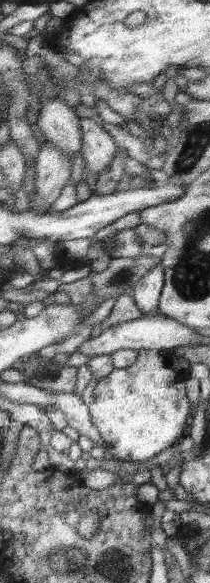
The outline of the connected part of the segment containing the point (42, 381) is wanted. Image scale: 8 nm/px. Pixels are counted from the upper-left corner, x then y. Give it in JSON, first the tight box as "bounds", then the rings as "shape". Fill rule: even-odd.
{"bounds":[20,354,78,393],"shape":[[[33,354],[29,360],[20,368],[24,375],[23,381],[27,385],[33,385],[39,389],[47,389],[55,393],[74,393],[77,386],[78,367],[71,367],[69,364],[56,364],[53,358],[38,358]]]}

